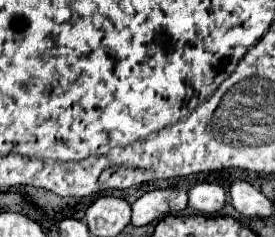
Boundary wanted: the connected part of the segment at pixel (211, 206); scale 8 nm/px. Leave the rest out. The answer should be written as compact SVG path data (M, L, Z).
M216 183L194 185L188 191L188 195L190 195L188 207L202 215L220 215L228 201L228 193L224 191L224 187L220 187Z

